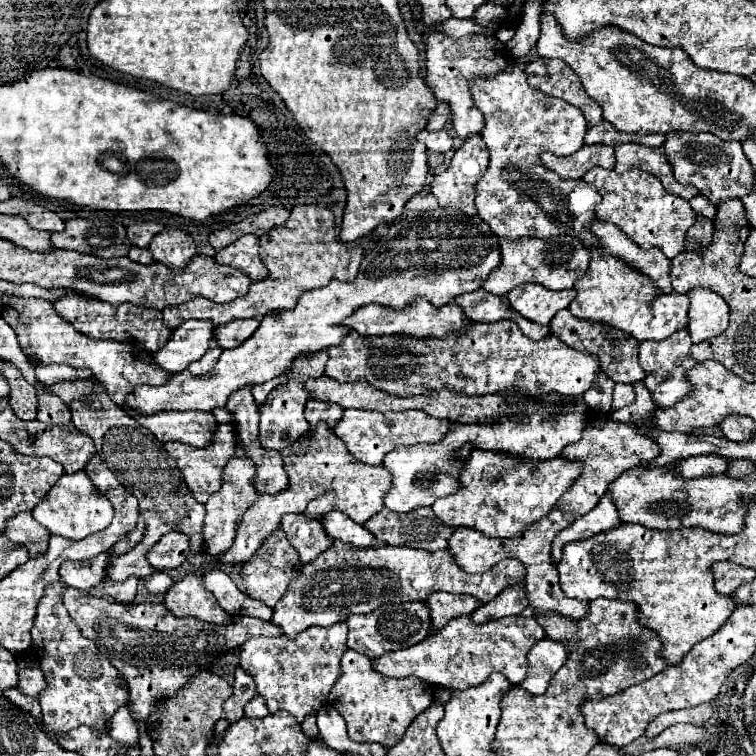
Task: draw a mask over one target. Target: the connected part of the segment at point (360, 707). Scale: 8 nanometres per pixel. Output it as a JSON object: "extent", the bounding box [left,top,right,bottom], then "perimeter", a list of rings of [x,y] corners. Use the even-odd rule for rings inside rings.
{"extent":[328,650,432,746],"perimeter":[[[346,650],[342,656],[342,676],[330,690],[328,702],[336,708],[344,722],[350,740],[354,742],[380,742],[394,746],[402,740],[410,722],[432,704],[432,686],[418,678],[388,678],[372,668],[372,660],[356,650]]]}

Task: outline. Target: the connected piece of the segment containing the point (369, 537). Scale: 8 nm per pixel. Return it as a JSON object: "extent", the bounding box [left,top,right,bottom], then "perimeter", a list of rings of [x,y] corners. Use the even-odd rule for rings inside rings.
{"extent":[322,510,376,548],"perimeter":[[[338,510],[326,514],[322,518],[322,522],[324,522],[326,534],[334,540],[350,542],[350,544],[360,546],[360,548],[368,548],[376,540],[374,534],[368,534],[368,530],[362,524],[356,524],[354,520],[350,520],[346,514],[342,514]]]}

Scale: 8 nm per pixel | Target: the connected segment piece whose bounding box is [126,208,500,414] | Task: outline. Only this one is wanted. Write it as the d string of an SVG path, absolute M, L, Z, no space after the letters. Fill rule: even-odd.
M454 208L406 214L390 226L386 236L382 236L372 250L366 252L354 282L334 280L324 288L308 290L298 298L294 310L266 314L258 330L238 348L224 350L216 368L208 374L192 376L184 370L182 374L174 374L174 378L162 386L136 386L126 400L126 406L142 414L154 414L160 410L210 412L226 406L226 400L234 390L286 374L300 354L338 346L350 334L350 328L342 322L358 308L374 302L386 308L404 310L416 298L426 298L434 306L444 306L464 292L478 290L498 264L498 236L494 236L482 218L468 216Z

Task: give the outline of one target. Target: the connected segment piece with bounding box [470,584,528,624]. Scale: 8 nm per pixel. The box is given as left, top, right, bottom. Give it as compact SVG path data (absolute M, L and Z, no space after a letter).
M520 584L520 586L512 586L512 588L504 590L490 604L478 606L478 610L474 610L474 614L470 614L470 618L476 624L484 624L488 620L498 620L498 618L504 618L510 614L520 614L526 606L528 606L528 600L526 600L526 592L524 592L524 584Z

